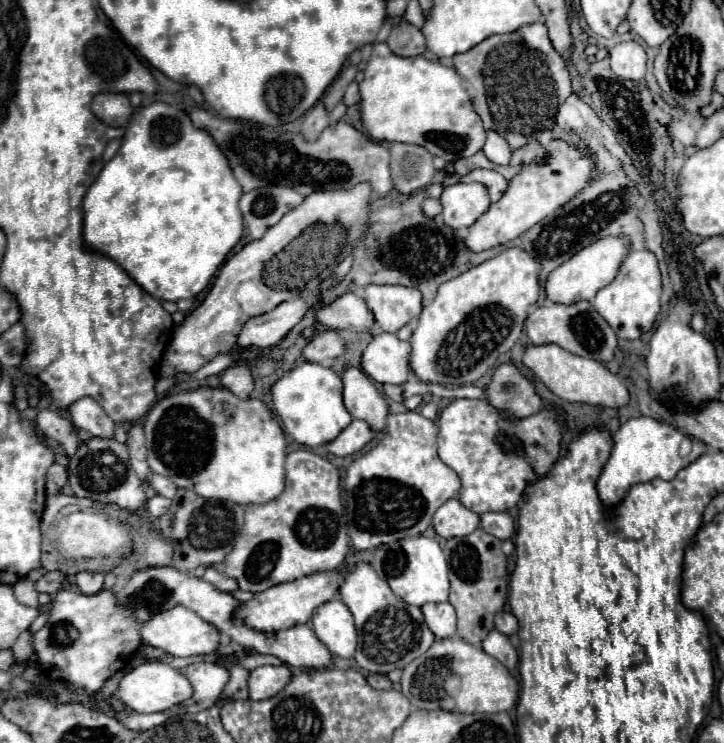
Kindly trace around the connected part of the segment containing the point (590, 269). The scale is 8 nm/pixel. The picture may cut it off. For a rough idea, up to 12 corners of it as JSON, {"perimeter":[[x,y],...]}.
{"perimeter":[[600,238],[546,282],[552,302],[592,300],[616,278],[630,242]]}

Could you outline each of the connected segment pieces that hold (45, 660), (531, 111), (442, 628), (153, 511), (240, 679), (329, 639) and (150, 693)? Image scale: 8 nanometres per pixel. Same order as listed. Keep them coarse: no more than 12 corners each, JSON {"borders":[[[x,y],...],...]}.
{"borders":[[[60,590],[42,674],[98,692],[140,648],[112,590]],[[544,22],[456,54],[512,150],[572,94]],[[428,602],[422,614],[436,638],[456,634],[450,602]],[[158,494],[146,502],[152,518],[160,518],[170,500]],[[230,668],[222,698],[246,700],[248,670]],[[340,598],[314,610],[314,632],[334,656],[356,650],[354,618]],[[144,662],[116,692],[132,712],[164,712],[192,696],[180,670]]]}

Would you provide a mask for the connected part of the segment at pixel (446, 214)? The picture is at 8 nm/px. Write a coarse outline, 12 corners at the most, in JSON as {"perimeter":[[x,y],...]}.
{"perimeter":[[460,182],[440,196],[446,226],[468,228],[488,210],[484,184]]}

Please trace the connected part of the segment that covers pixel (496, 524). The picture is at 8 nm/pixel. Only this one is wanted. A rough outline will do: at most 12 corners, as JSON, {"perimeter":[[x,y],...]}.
{"perimeter":[[508,512],[480,516],[482,530],[500,540],[514,534]]}

